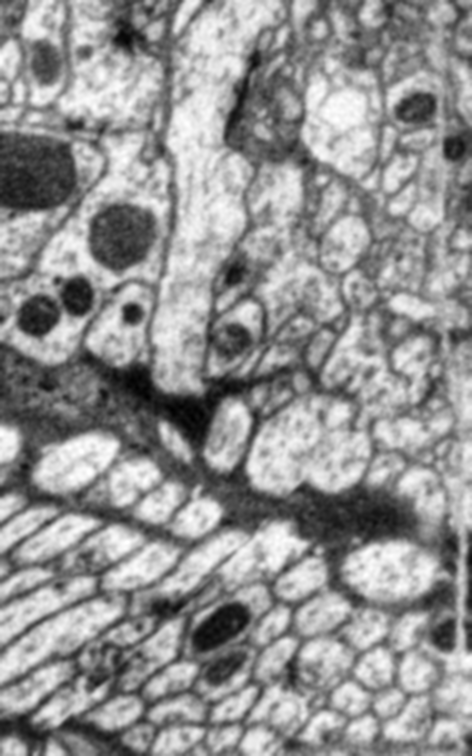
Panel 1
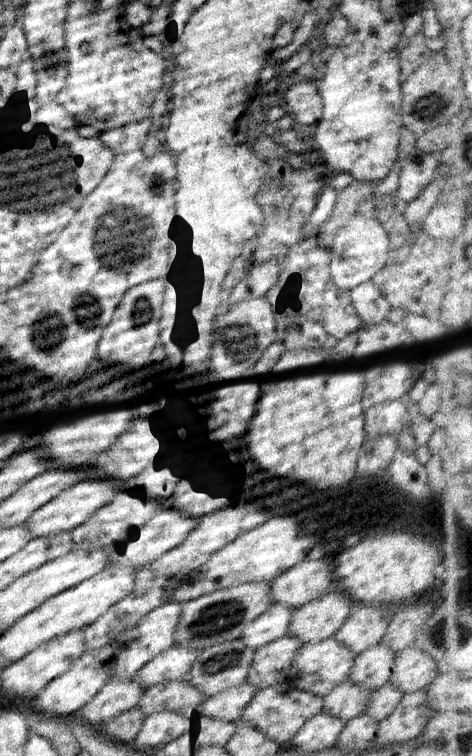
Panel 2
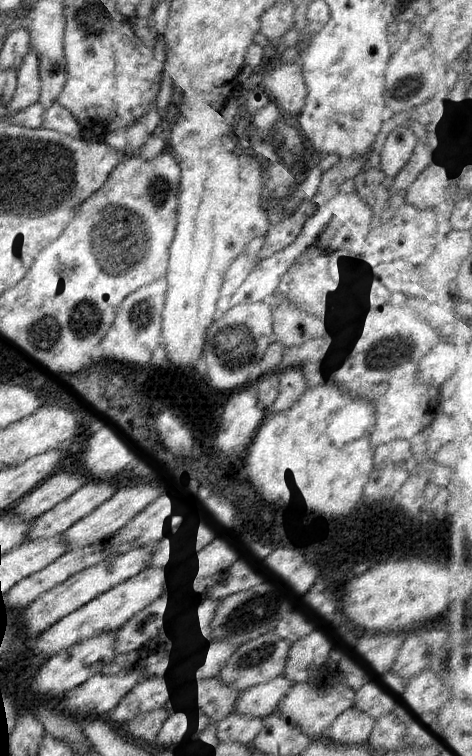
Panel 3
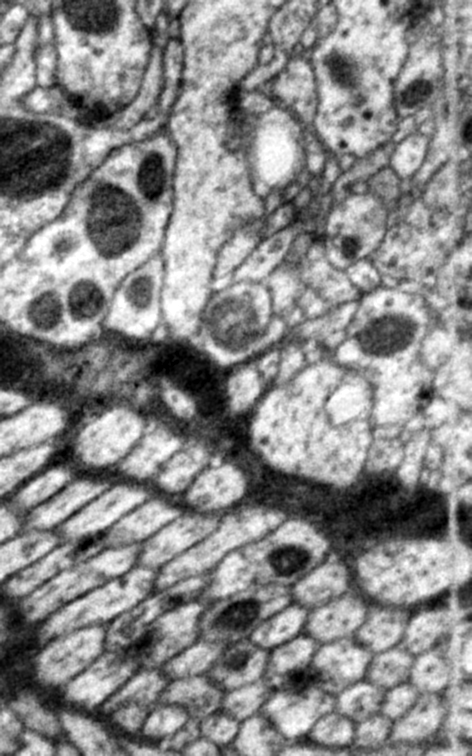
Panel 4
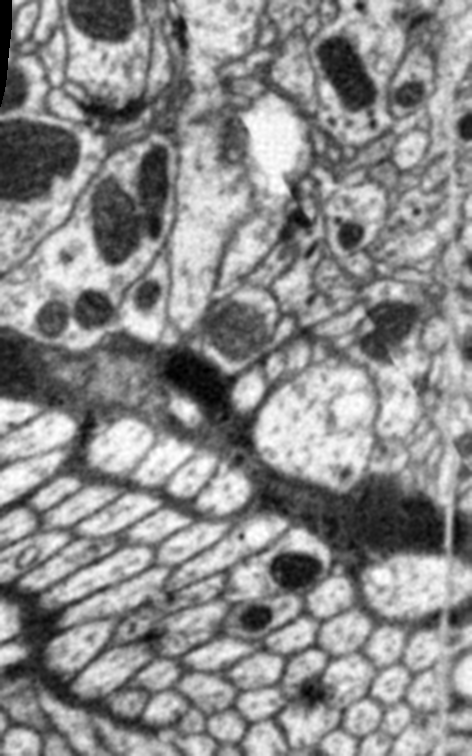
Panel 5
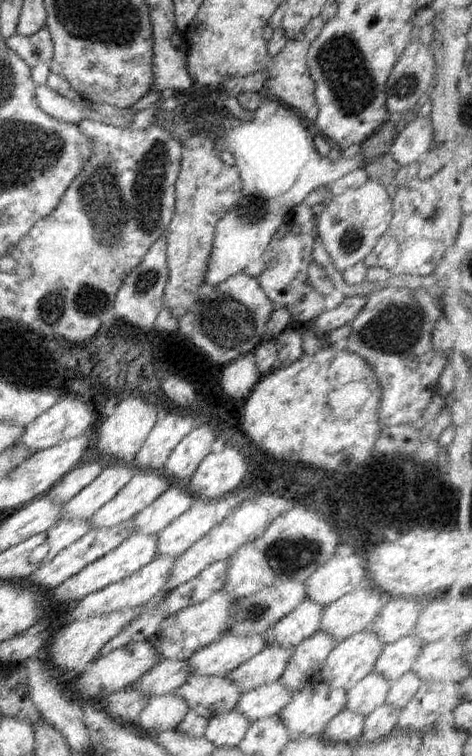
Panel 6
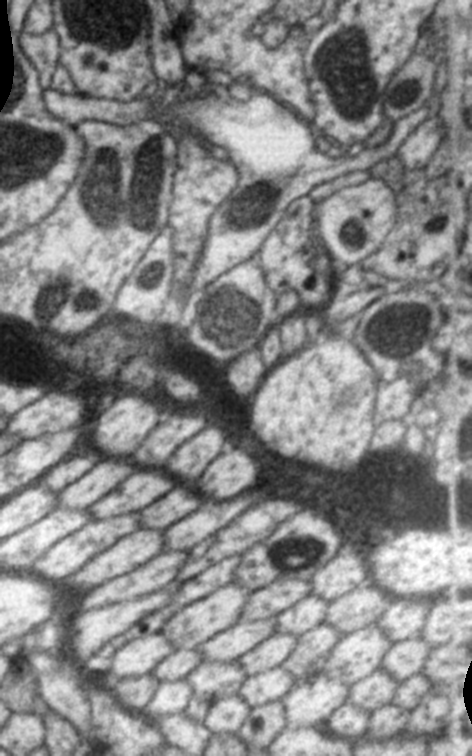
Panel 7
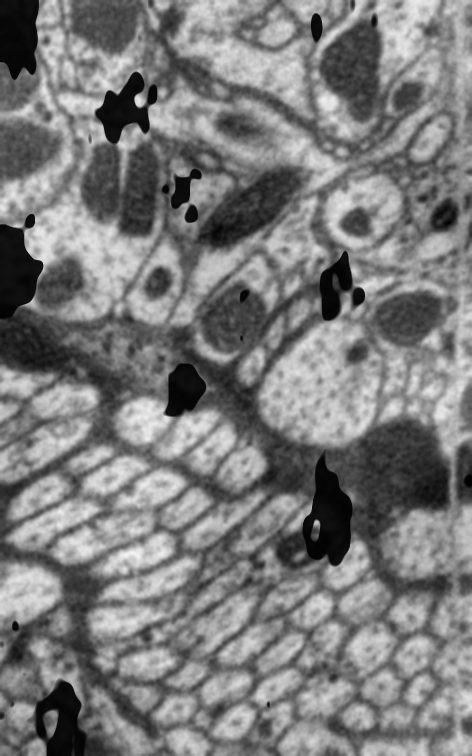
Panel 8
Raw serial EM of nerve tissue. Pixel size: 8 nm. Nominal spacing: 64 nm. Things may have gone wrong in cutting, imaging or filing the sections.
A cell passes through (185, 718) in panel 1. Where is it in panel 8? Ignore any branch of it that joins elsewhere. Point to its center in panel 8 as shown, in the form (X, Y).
(221, 690)

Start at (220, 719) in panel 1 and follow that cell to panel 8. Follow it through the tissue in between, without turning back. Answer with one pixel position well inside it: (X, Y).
(284, 684)

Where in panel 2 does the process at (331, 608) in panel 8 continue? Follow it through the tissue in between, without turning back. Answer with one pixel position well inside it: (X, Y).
(275, 622)

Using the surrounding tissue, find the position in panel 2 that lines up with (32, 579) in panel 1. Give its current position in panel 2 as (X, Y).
(35, 557)

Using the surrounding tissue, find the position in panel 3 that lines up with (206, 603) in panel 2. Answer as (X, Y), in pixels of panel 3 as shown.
(234, 603)

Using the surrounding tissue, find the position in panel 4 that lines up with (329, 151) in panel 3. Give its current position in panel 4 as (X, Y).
(343, 156)

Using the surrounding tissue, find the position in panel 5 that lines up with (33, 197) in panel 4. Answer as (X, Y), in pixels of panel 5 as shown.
(42, 203)

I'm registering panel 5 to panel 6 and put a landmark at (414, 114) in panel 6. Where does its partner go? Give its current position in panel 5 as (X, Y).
(415, 122)

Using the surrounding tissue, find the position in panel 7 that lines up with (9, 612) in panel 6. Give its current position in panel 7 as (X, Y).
(10, 611)

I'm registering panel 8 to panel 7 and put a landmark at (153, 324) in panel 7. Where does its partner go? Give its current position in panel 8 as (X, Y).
(160, 335)

